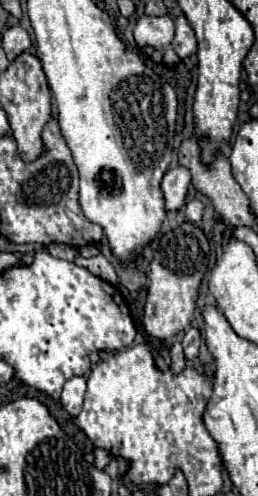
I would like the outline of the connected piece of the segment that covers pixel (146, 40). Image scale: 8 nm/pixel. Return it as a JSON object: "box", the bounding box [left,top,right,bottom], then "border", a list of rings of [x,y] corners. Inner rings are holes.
{"box":[133,16,179,64],"border":[[[141,16],[137,20],[133,36],[135,36],[135,42],[139,44],[139,48],[153,46],[157,50],[163,50],[165,52],[165,56],[163,56],[165,64],[177,64],[179,62],[179,56],[171,48],[173,20],[169,16],[159,16],[159,18]],[[159,30],[161,30],[161,34],[159,34]]]}

